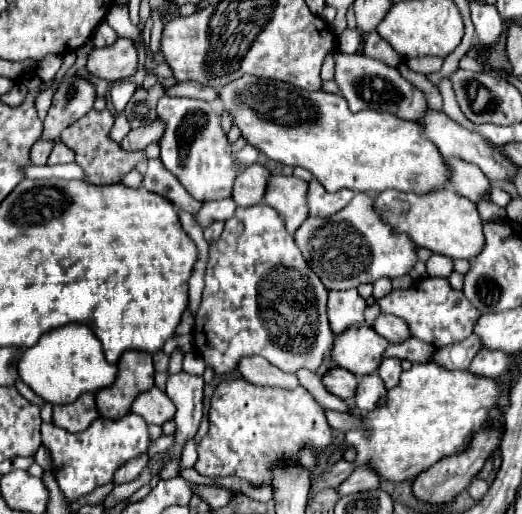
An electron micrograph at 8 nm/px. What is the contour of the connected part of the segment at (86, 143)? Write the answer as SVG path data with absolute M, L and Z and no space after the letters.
M91 110L81 120L73 122L59 136L63 144L67 144L75 152L75 162L85 170L85 180L91 184L117 184L121 176L125 176L133 166L145 158L145 152L125 152L117 142L109 140L109 130L113 126L113 114L109 110L97 112Z

